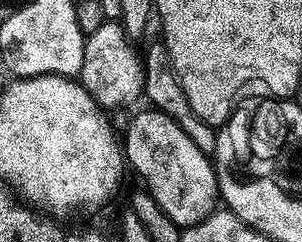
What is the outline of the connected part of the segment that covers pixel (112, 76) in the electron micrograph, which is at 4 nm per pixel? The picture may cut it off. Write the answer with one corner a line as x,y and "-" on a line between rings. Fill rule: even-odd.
117,20
99,24
96,32
85,35
83,64
79,81
81,87
95,99
98,106
110,108
124,98
141,98
145,89
145,67
140,53
133,51
134,43

